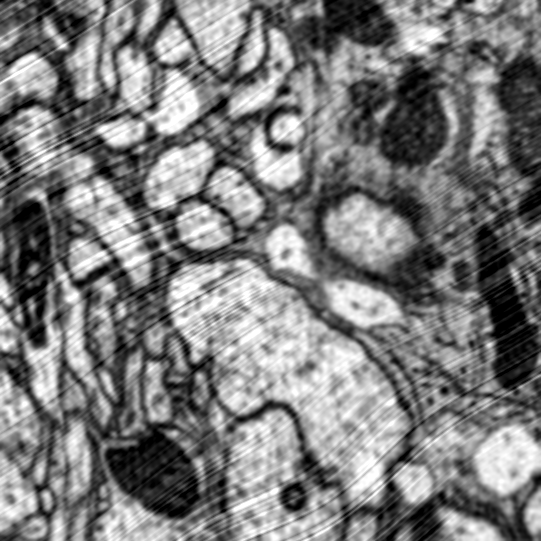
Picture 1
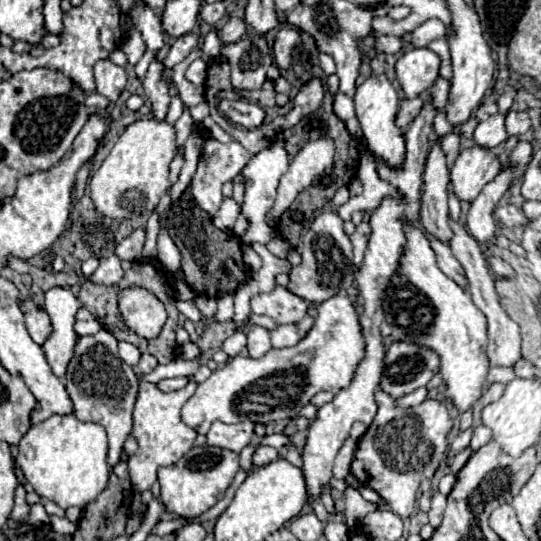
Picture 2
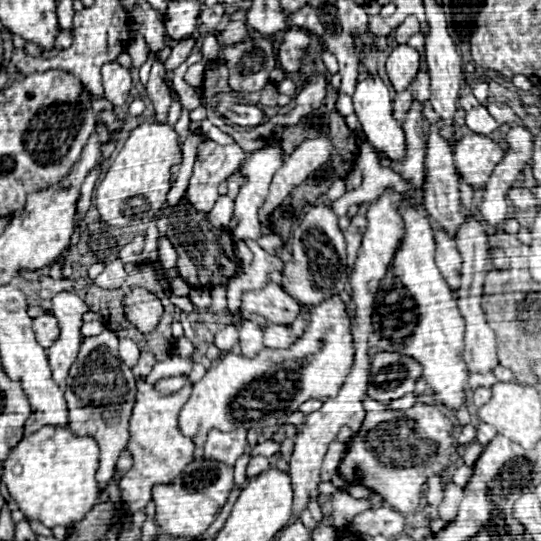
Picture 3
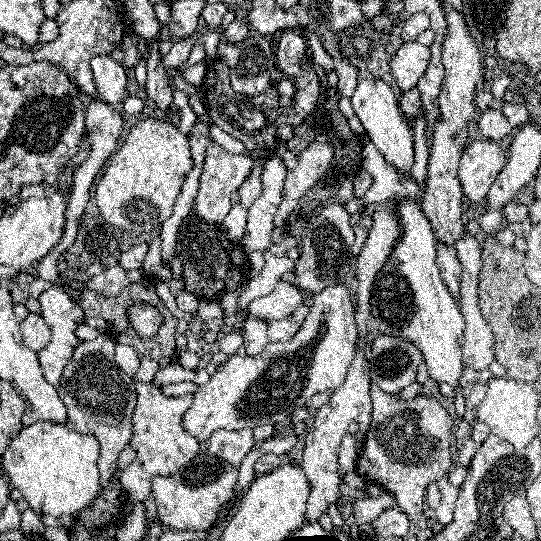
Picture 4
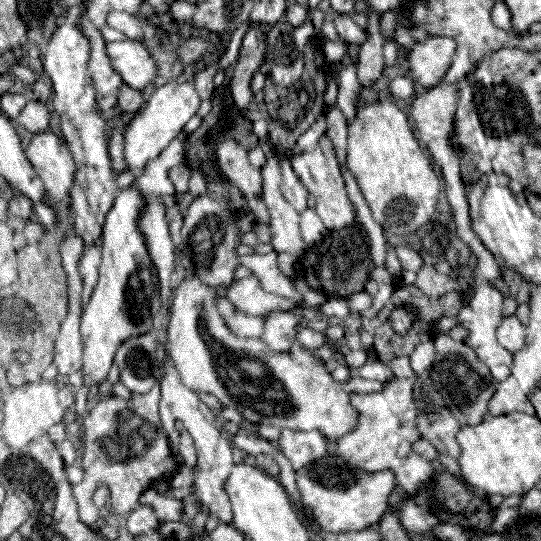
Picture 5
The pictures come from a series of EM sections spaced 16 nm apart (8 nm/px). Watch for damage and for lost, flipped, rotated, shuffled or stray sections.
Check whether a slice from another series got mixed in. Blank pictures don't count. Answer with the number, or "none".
1

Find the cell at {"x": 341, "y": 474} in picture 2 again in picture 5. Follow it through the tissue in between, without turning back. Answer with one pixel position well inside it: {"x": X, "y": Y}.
{"x": 186, "y": 447}

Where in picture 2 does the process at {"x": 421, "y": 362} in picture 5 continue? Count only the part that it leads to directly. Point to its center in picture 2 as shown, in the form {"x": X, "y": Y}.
{"x": 131, "y": 356}

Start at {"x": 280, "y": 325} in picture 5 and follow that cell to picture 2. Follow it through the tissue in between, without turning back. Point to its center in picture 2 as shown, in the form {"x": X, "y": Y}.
{"x": 259, "y": 340}

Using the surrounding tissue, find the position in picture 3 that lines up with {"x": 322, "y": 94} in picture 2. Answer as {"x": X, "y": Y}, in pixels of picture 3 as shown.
{"x": 325, "y": 93}

